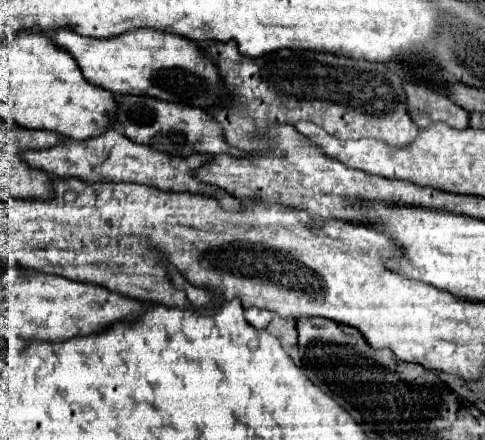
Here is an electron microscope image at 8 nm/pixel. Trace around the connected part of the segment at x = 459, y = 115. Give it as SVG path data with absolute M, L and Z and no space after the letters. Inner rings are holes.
M404 82L406 110L416 126L428 126L430 122L446 122L452 128L468 126L468 112L448 100L444 94L416 82Z

